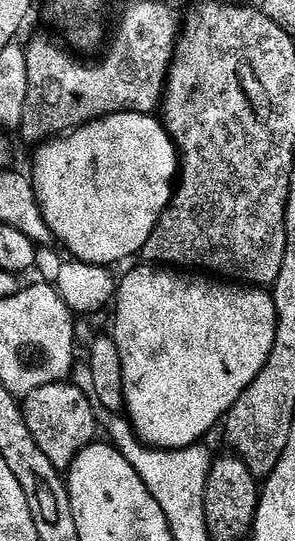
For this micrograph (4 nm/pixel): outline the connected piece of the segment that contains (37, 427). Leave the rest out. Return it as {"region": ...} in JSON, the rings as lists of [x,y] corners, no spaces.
{"region":[[[72,381],[49,383],[23,399],[25,424],[31,429],[39,449],[51,457],[51,465],[62,473],[68,472],[79,453],[99,435],[99,424],[94,400],[83,393]]]}

